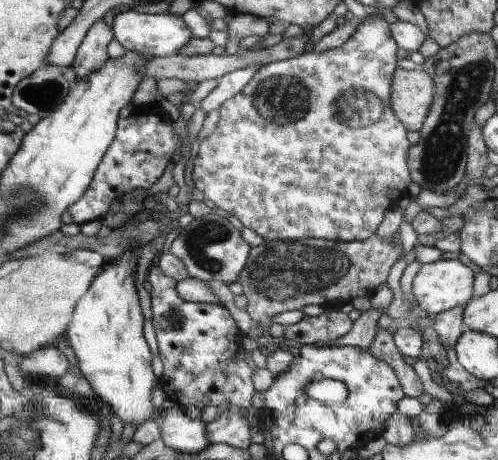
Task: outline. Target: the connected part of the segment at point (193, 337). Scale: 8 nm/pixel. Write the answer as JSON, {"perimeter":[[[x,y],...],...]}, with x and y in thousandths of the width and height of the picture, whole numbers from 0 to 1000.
{"perimeter":[[[313,565],[295,611],[305,617],[305,700],[329,798],[319,839],[335,870],[365,887],[392,883],[404,896],[414,883],[438,885],[442,878],[502,887],[510,865],[506,804],[494,796],[490,778],[474,774],[482,722],[462,678],[438,659],[363,652],[355,635],[357,613],[325,593]]]}

